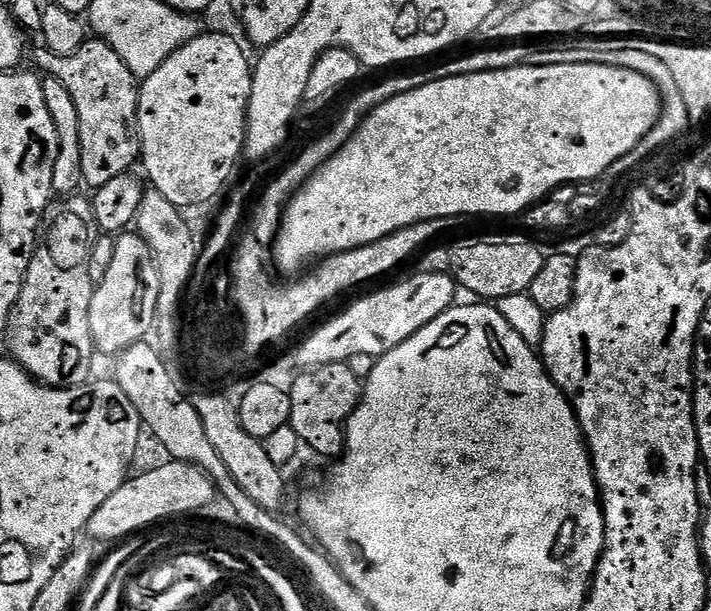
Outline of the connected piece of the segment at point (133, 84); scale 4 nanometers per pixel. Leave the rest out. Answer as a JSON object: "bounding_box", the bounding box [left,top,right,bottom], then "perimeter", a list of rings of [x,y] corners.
{"bounding_box":[35,38,140,189],"perimeter":[[[99,38],[85,39],[74,54],[65,56],[49,52],[43,46],[37,48],[35,67],[41,73],[49,72],[72,99],[76,124],[80,127],[80,172],[89,189],[101,188],[106,186],[106,182],[118,178],[118,174],[132,172],[132,163],[140,160],[140,90],[138,78],[130,74],[126,62],[122,62],[122,58],[110,50],[108,43]]]}

